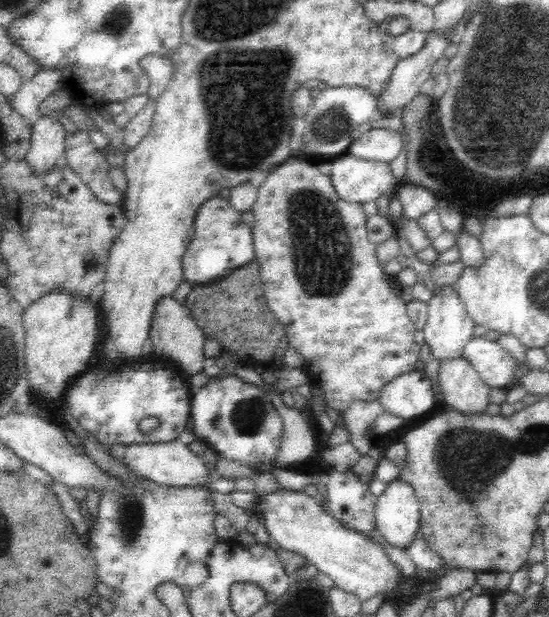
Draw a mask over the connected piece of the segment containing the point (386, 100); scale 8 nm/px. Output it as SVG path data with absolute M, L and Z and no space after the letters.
M431 31L426 34L424 46L406 58L399 58L396 66L392 68L392 74L388 78L388 85L383 94L377 98L377 110L382 114L395 114L396 110L404 108L414 97L417 97L422 90L422 84L431 77L431 66L439 59L444 57L444 49L450 44L447 36L435 34Z

